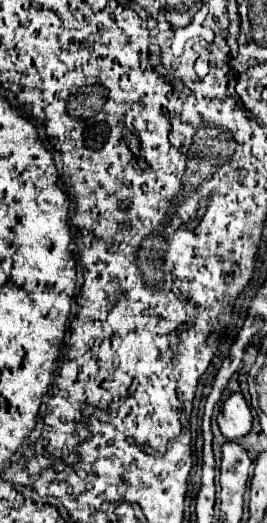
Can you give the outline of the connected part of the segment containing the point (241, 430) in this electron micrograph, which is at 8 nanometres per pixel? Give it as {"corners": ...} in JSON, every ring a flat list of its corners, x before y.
{"corners":[[233,392,229,398,225,398,221,414,217,416,217,424,227,440,237,440,249,434,251,420,251,410,241,392]]}

